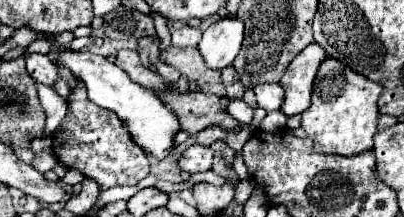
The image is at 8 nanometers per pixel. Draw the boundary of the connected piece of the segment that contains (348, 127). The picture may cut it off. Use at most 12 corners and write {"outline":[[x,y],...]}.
{"outline":[[327,56],[301,128],[319,154],[373,150],[383,90]]}

